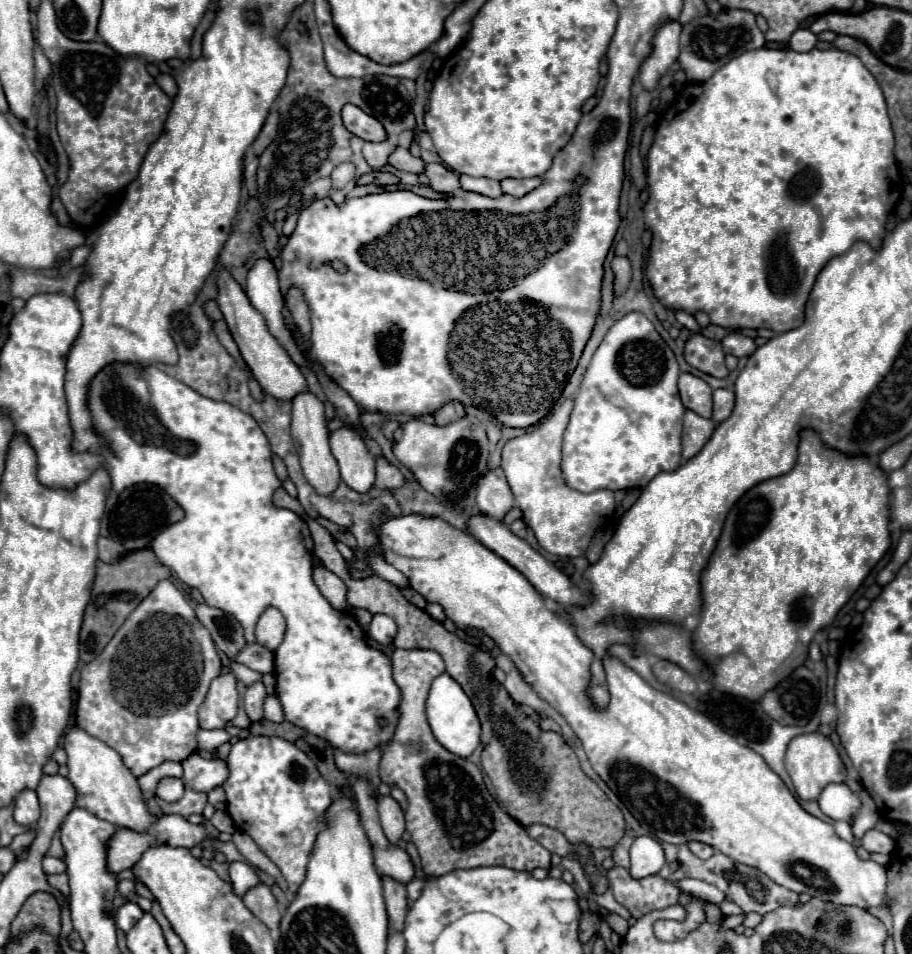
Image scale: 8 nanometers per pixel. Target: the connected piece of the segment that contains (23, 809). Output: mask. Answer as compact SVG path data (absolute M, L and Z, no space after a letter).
M24 790L14 800L14 820L22 826L34 826L40 818L38 798L34 790Z

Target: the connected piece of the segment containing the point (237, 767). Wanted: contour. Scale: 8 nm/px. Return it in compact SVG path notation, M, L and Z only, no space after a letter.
M256 736L256 738L244 738L232 744L232 750L226 758L230 776L222 784L228 796L228 814L234 820L234 826L240 832L246 832L252 836L252 840L258 844L258 848L280 868L282 876L288 882L290 892L294 894L306 876L306 864L310 858L310 852L314 848L316 834L322 830L320 818L326 812L326 808L332 802L332 790L330 784L320 776L316 764L298 750L292 742L282 738L268 738L268 736Z

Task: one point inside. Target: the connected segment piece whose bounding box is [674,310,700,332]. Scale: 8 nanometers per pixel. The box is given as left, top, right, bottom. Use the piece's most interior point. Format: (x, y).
(685, 318)

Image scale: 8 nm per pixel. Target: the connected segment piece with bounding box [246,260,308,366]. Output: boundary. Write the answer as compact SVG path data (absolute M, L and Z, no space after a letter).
M258 260L250 268L246 294L248 294L250 302L252 302L252 306L266 318L266 324L268 324L270 332L286 348L290 358L298 366L308 366L302 352L298 352L298 346L296 346L296 342L292 338L292 332L284 324L284 316L282 316L284 298L280 294L278 270L270 260Z

